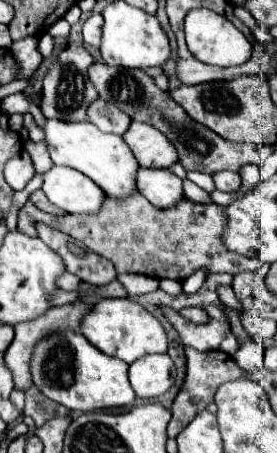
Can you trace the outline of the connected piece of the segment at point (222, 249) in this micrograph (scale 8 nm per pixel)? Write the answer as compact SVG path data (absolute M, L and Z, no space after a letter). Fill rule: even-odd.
M133 193L125 201L105 199L101 213L97 215L65 215L55 217L37 209L31 201L19 213L19 221L25 221L25 233L35 235L33 221L47 223L53 229L65 231L73 239L81 241L91 251L113 261L117 273L141 273L157 279L187 279L195 269L207 267L209 273L231 273L257 271L261 261L243 257L235 251L229 251L223 243L225 233L225 207L221 205L199 205L189 199L173 209L157 209L141 193Z

